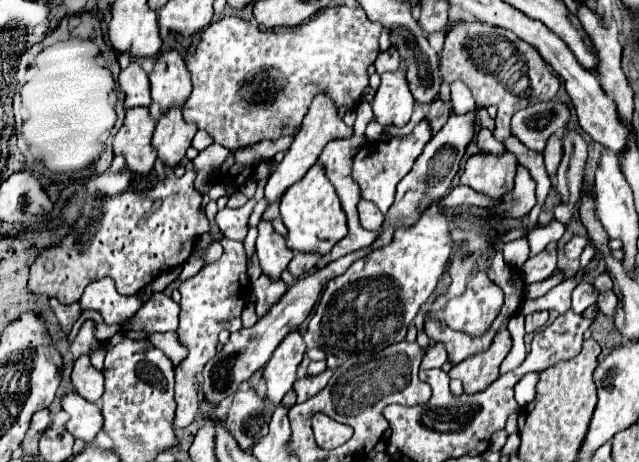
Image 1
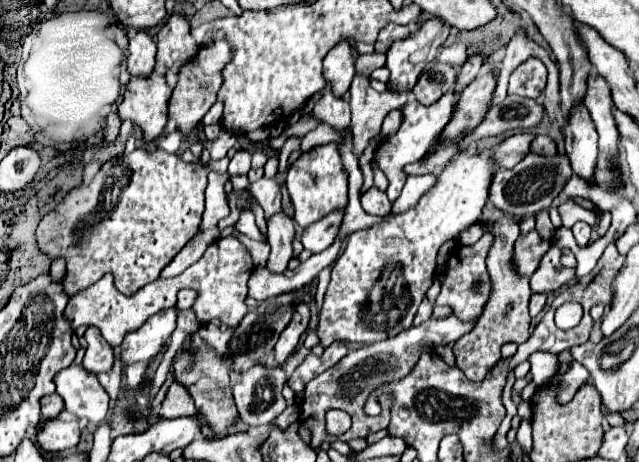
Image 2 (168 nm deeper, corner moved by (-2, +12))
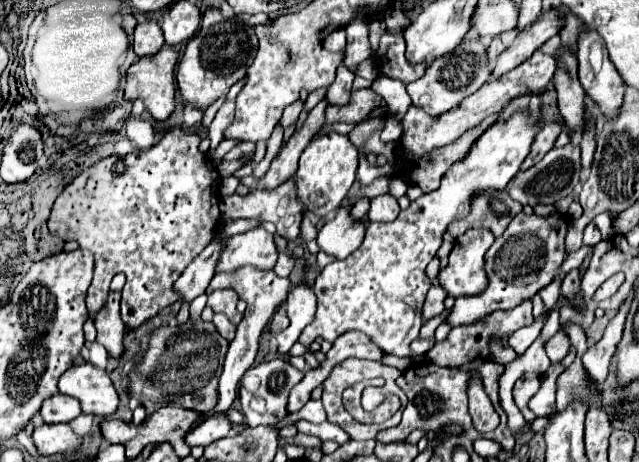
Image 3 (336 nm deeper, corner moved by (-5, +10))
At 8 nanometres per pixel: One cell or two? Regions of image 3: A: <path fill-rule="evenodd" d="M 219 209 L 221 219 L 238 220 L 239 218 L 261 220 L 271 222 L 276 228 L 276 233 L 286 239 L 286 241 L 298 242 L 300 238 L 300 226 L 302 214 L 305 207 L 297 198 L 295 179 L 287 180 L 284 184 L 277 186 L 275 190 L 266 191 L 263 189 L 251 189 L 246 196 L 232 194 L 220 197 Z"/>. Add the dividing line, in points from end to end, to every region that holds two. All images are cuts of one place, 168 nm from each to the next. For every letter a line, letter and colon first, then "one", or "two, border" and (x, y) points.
A: one

